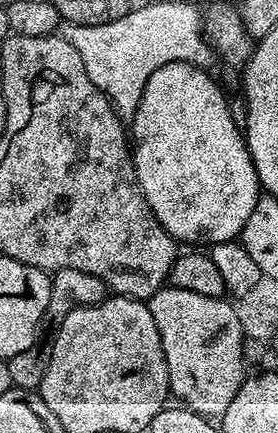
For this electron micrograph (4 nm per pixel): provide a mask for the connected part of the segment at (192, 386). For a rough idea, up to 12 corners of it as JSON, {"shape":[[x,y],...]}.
{"shape":[[167,284],[147,304],[171,395],[221,417],[246,377],[235,305]]}

